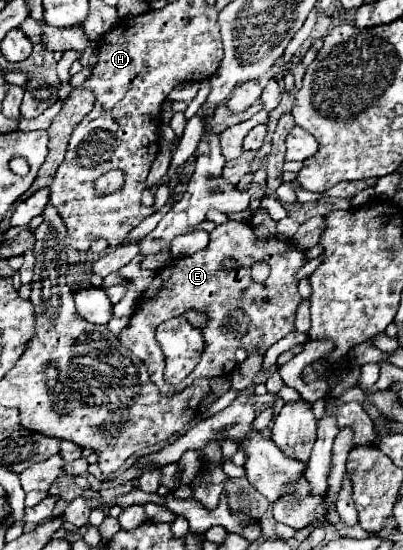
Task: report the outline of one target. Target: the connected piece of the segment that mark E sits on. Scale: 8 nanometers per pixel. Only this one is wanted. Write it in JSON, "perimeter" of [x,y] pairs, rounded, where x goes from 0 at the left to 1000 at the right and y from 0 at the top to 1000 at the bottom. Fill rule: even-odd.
{"perimeter":[[[563,404],[553,411],[538,411],[524,422],[524,440],[514,451],[484,458],[479,465],[434,469],[424,473],[424,480],[414,480],[400,495],[385,498],[380,513],[360,527],[350,556],[325,575],[315,596],[295,607],[295,618],[310,633],[320,633],[360,658],[375,695],[390,698],[390,705],[414,720],[449,713],[489,687],[533,687],[548,680],[568,680],[588,665],[583,636],[593,629],[603,629],[613,640],[663,640],[672,625],[727,604],[732,564],[747,549],[732,498],[757,476],[757,458],[737,455],[722,440],[707,444],[687,433],[672,433],[667,440],[638,436],[628,429],[623,407],[613,404]],[[558,469],[588,473],[588,502],[543,495],[543,480]],[[658,469],[667,469],[672,502],[653,516],[643,516],[623,505],[623,484],[638,473]],[[469,560],[484,560],[519,575],[519,589],[504,596],[509,636],[484,673],[449,698],[419,702],[404,691],[409,647],[390,618],[380,622],[385,596],[419,578],[449,575]]]}

